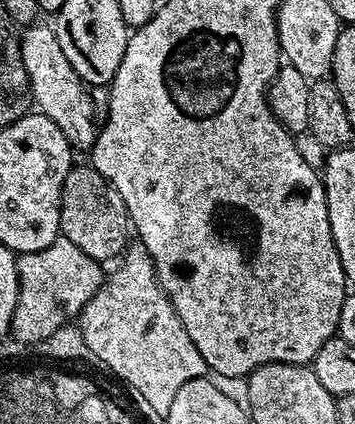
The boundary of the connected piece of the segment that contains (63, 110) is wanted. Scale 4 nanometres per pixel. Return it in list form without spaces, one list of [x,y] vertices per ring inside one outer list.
[[[53,32],[31,36],[26,46],[26,62],[30,76],[30,91],[35,102],[42,104],[45,120],[54,125],[71,150],[93,155],[98,152],[104,136],[104,125],[98,122],[98,101],[94,98],[95,86],[90,84],[76,63],[64,55]]]

